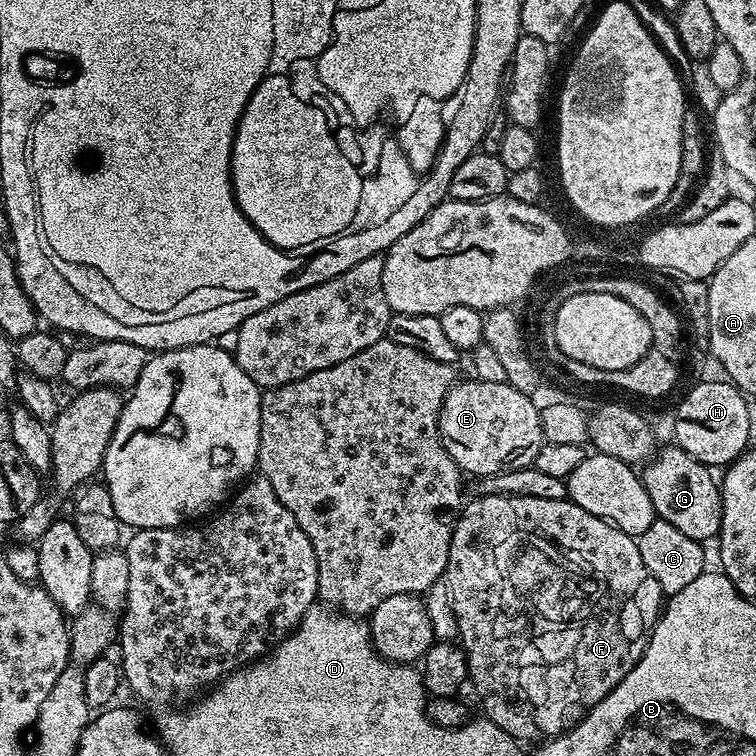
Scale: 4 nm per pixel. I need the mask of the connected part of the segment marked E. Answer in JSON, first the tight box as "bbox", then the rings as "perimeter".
{"bbox":[440,378,546,478],"perimeter":[[[475,378],[463,380],[452,385],[440,411],[442,446],[446,446],[446,454],[454,458],[461,473],[468,475],[469,472],[470,475],[476,476],[475,478],[483,478],[514,468],[533,467],[538,458],[538,450],[546,443],[542,434],[540,408],[532,401],[533,397],[522,390],[514,390],[514,386],[507,383],[482,382]]]}

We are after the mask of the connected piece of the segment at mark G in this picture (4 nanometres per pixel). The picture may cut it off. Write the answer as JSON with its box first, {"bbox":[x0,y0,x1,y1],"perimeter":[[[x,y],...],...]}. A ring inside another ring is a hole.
{"bbox":[642,446,722,542],"perimeter":[[[675,446],[661,447],[642,468],[646,494],[650,494],[650,502],[654,502],[657,517],[682,530],[686,538],[701,542],[715,541],[722,526],[722,498],[720,484],[717,477],[716,480],[712,477],[712,472],[709,465],[698,462],[686,454],[686,450]]]}

